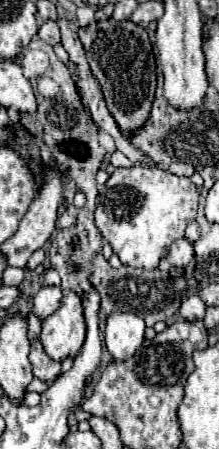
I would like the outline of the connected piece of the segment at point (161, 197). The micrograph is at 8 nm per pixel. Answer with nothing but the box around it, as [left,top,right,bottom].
[95,165,199,269]

